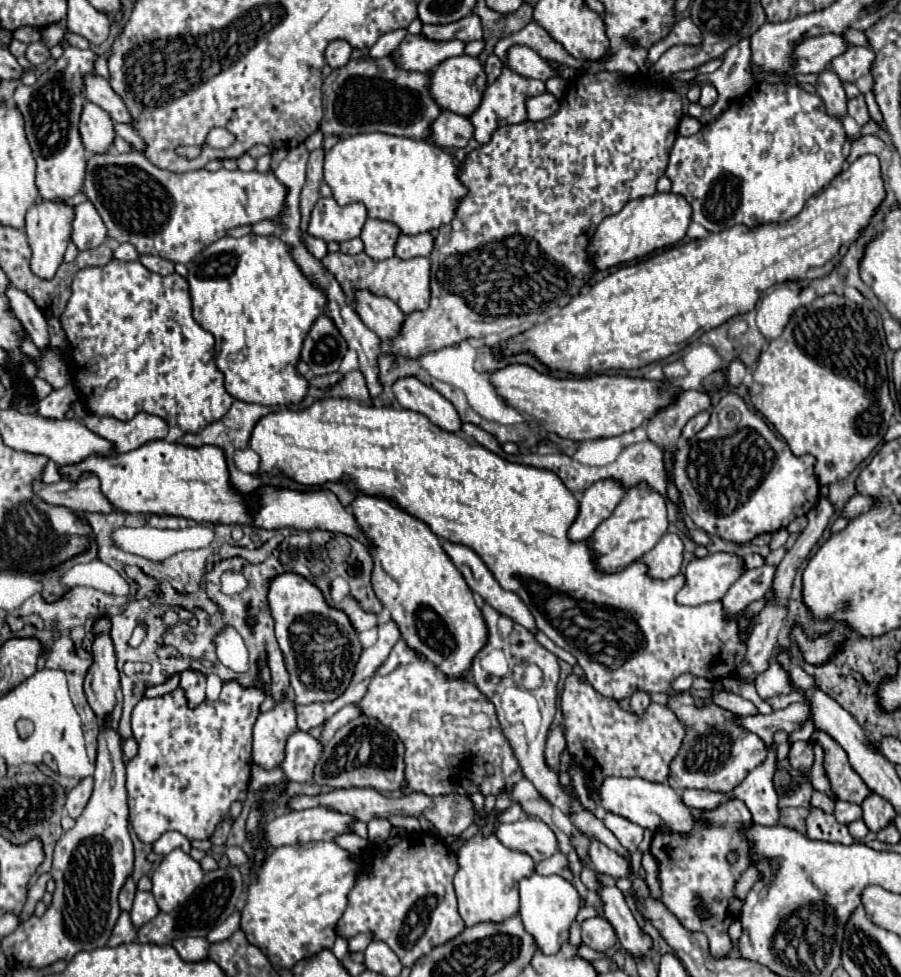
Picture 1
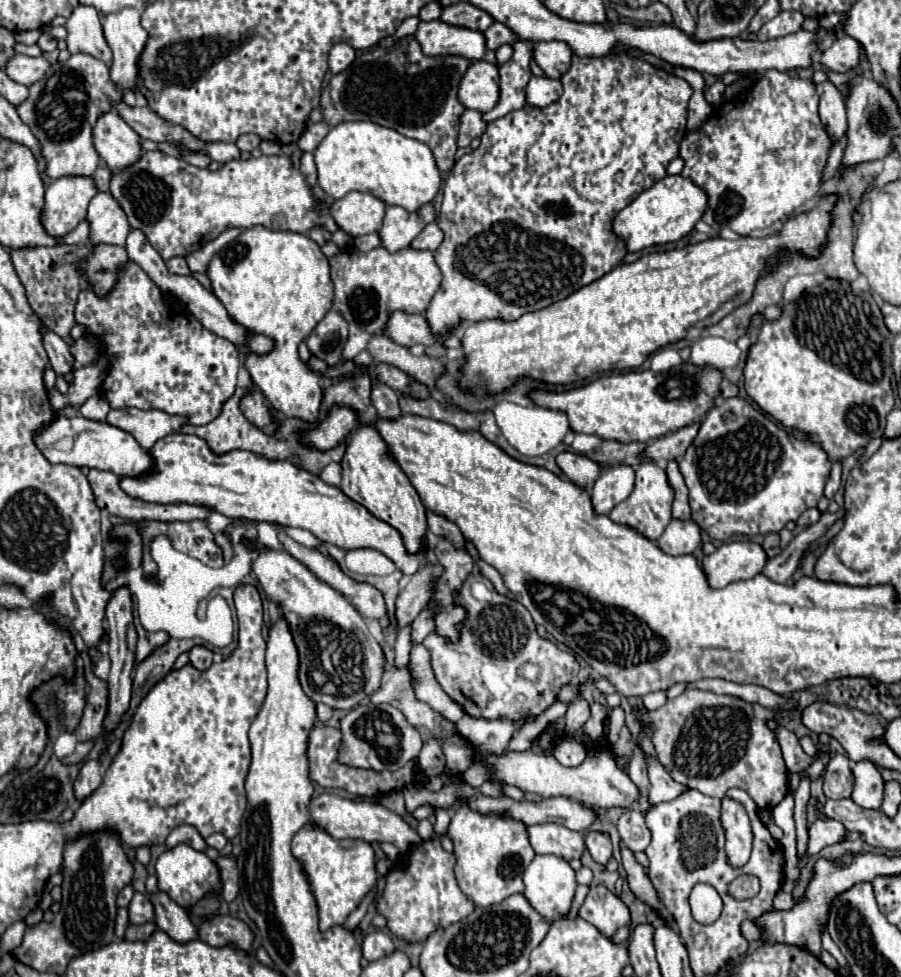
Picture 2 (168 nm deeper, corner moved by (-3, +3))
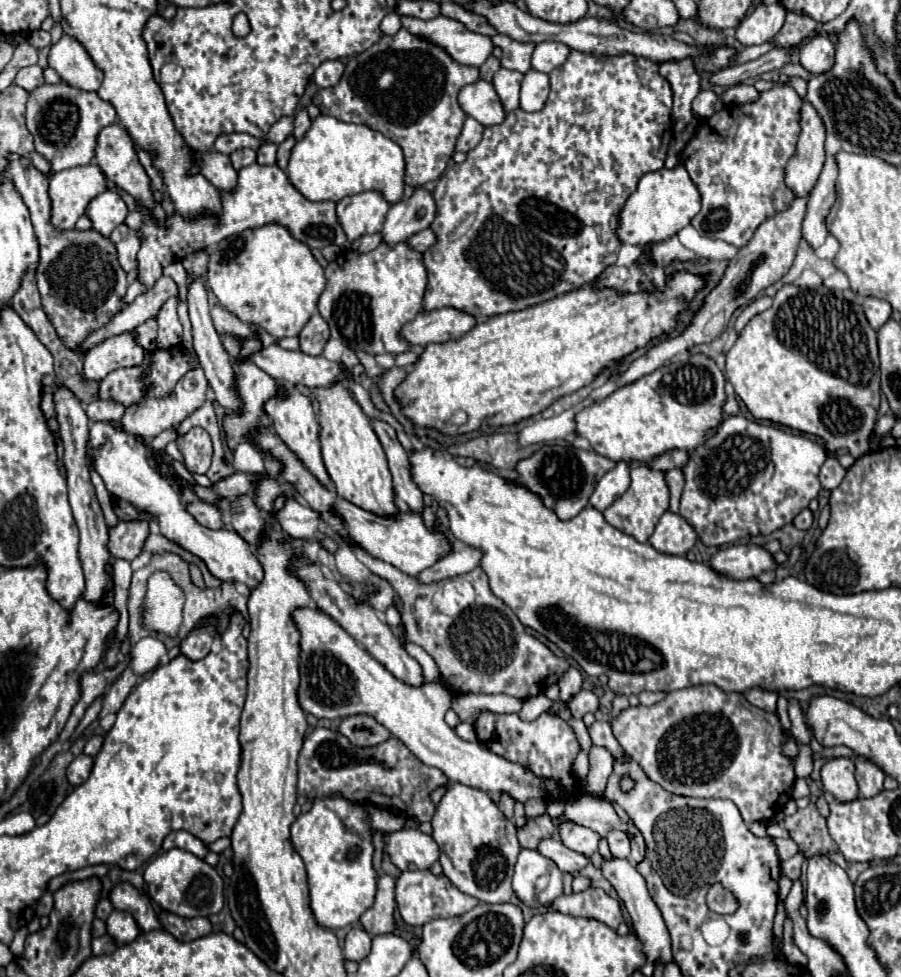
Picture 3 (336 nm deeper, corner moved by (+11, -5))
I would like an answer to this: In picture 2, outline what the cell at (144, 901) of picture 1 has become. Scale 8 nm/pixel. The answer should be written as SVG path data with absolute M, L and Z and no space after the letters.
M136 893L128 905L128 913L130 913L130 923L142 925L154 919L154 905L146 893Z

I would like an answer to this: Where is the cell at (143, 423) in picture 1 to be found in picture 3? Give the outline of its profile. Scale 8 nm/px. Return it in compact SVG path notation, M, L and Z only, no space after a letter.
M200 367L190 369L178 383L176 389L172 389L172 393L168 397L144 397L144 401L130 405L124 413L124 417L114 423L114 425L122 425L124 431L132 433L134 437L140 437L142 441L150 441L152 437L156 437L160 431L170 429L180 425L180 421L184 421L192 411L196 411L200 405L204 405L206 401L206 389L208 389L208 381L204 377L204 371Z

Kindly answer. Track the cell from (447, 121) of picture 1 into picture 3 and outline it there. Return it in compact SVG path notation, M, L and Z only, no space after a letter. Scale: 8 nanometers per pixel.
M468 117L466 123L464 123L464 129L462 129L460 137L458 137L456 151L468 153L470 149L474 149L482 141L482 133L484 133L484 125L480 125L476 119Z

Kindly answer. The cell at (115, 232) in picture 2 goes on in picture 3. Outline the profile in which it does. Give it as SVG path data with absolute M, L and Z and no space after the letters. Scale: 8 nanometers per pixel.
M106 191L92 199L86 209L86 215L92 219L92 229L108 237L120 223L124 223L128 207L116 191Z

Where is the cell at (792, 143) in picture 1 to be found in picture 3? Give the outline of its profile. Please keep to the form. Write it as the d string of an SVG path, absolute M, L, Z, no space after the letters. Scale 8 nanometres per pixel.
M774 87L760 93L756 103L728 107L702 121L680 157L702 195L702 209L694 217L694 229L702 237L722 239L740 249L764 219L794 201L784 185L784 167L796 151L800 109L802 99L794 89Z

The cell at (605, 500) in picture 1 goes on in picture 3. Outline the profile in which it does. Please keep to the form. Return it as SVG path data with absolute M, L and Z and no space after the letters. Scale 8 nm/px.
M618 461L596 485L596 491L590 497L590 505L598 511L606 511L620 495L626 493L630 485L630 463Z

